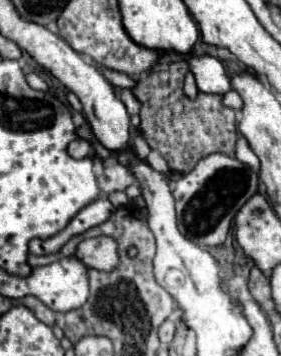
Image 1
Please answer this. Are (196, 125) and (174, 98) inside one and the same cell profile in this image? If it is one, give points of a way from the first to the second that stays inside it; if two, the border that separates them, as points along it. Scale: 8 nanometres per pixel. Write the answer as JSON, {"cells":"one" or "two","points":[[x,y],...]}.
{"cells":"one","points":[[182,118]]}

